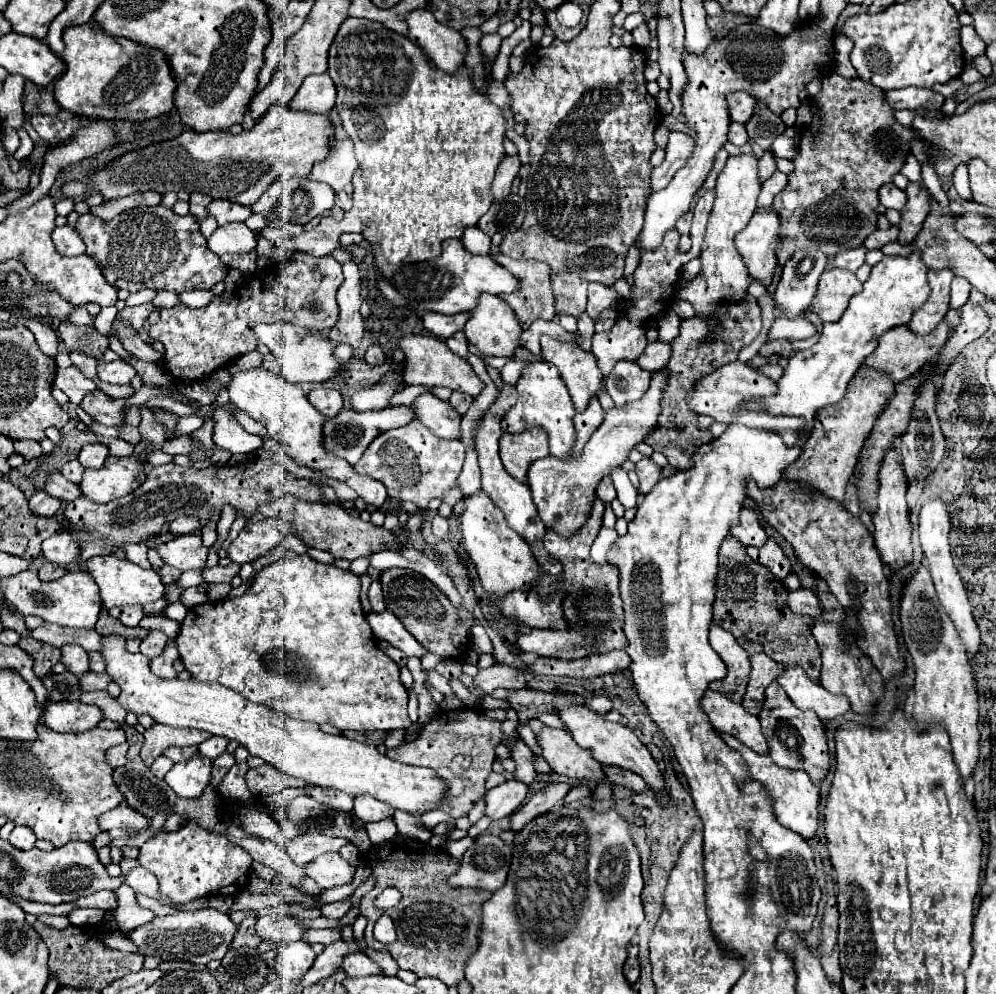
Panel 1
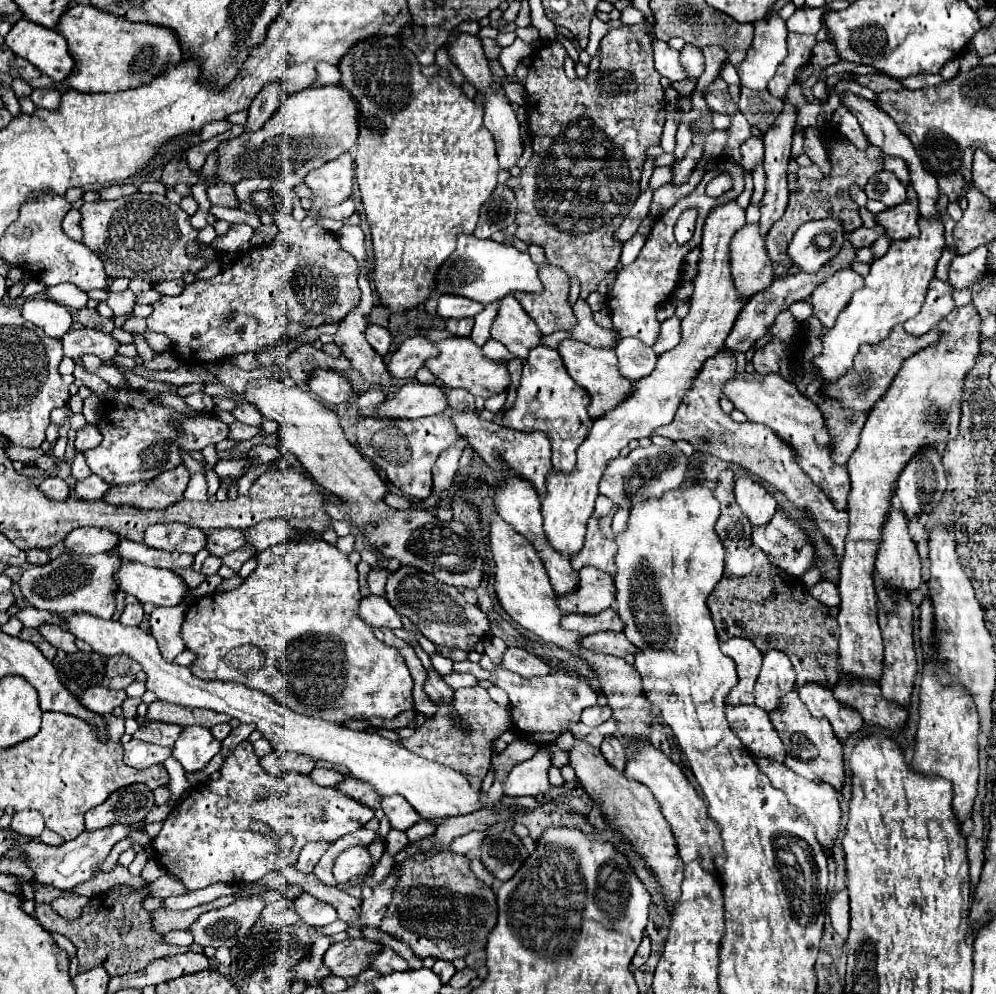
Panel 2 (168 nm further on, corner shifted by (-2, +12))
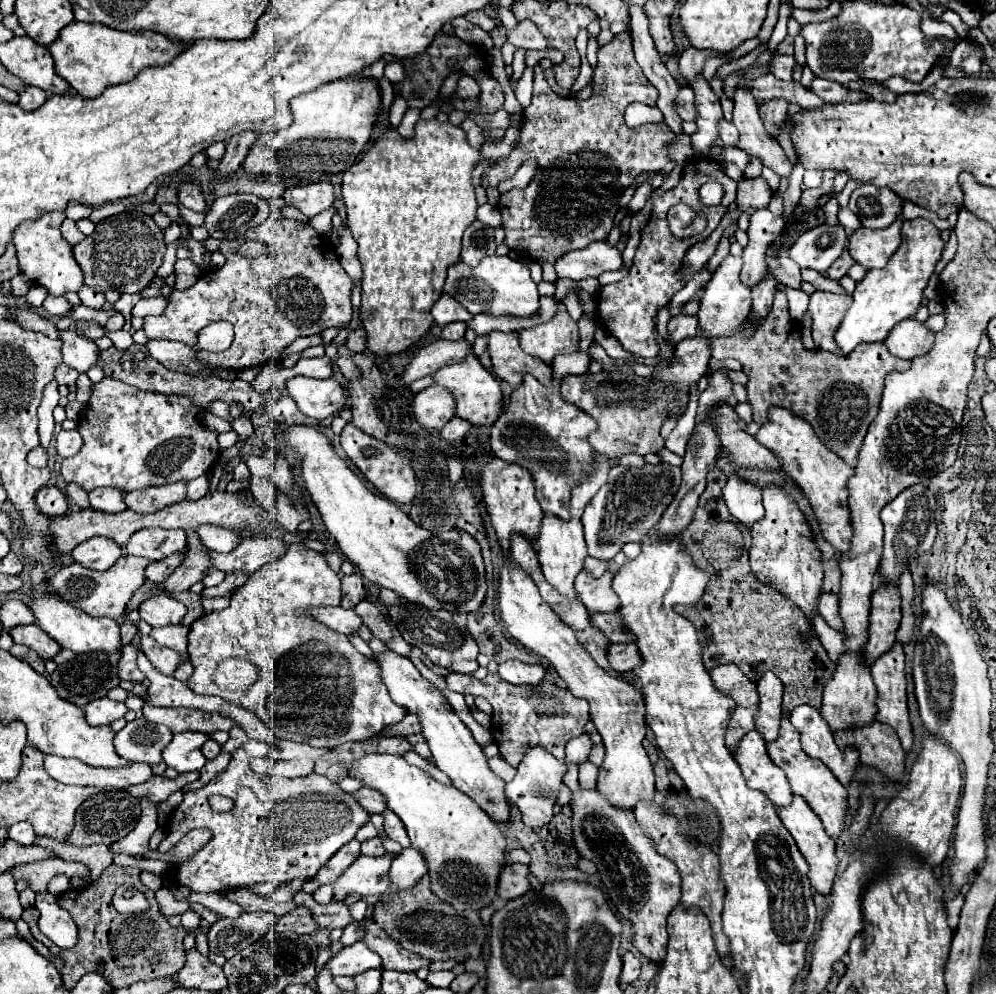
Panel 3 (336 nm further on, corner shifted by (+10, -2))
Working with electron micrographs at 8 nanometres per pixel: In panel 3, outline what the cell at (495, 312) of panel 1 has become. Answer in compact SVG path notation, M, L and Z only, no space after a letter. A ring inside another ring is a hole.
M493 330L487 340L489 356L493 362L493 372L509 382L511 388L517 388L523 380L523 374L533 374L541 384L549 384L551 380L551 366L543 364L543 360L535 356L527 356L519 348L517 332L499 332Z

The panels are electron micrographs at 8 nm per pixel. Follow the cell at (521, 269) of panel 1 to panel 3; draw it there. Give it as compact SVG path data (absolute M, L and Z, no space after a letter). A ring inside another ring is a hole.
M557 302L557 314L535 328L519 330L519 344L523 352L539 356L543 362L551 364L557 354L571 354L579 348L577 322L571 320L563 302Z

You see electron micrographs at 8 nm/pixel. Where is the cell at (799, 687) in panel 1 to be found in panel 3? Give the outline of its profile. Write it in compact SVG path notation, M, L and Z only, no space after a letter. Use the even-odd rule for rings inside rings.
M807 704L797 706L791 712L789 720L801 732L803 750L809 756L819 758L845 786L851 780L855 766L859 764L859 754L855 752L855 748L849 746L847 750L841 750L835 744L825 718L813 706L807 706Z

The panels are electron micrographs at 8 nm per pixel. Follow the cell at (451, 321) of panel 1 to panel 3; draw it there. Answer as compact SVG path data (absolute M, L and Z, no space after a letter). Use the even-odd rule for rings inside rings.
M443 294L435 306L431 308L431 314L435 318L435 324L439 326L447 326L451 322L469 322L473 316L455 300L451 300L451 296Z

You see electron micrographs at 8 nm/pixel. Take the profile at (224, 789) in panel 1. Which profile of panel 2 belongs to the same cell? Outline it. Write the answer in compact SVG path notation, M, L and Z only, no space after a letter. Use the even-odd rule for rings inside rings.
M245 740L225 758L217 782L207 780L171 810L163 830L153 840L153 848L165 870L179 876L187 890L207 888L215 882L241 884L259 880L271 870L293 866L307 842L331 844L337 838L363 828L373 816L369 806L339 794L335 788L323 788L305 774L267 774L253 752L253 744ZM251 820L265 822L281 834L281 842L251 832ZM294 842L293 852L283 860L277 844L283 844L287 850Z

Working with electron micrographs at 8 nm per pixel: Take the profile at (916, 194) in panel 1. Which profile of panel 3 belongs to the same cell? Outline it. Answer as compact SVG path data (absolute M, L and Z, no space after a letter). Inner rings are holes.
M895 220L891 226L883 230L855 230L849 236L849 252L855 258L855 262L863 264L869 270L883 268L901 244L901 224L903 220Z

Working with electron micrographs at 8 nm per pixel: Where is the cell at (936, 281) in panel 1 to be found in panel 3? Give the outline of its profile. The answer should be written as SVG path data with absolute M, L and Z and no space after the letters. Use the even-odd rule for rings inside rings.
M911 316L911 318L899 322L891 330L891 336L887 336L885 346L897 358L913 360L915 356L923 356L927 350L931 350L933 340L935 340L935 334L915 316Z

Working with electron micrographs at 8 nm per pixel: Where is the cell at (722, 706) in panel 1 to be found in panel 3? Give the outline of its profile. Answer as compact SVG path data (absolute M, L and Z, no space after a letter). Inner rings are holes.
M747 732L731 754L751 788L761 790L775 806L791 802L793 794L787 784L787 776L783 776L781 768L771 764L765 750L765 740L759 736L759 732Z

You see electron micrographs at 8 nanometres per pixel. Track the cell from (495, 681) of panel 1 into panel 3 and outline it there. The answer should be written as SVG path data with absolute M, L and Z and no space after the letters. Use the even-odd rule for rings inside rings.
M509 660L499 664L499 676L509 684L539 684L545 676L545 668L539 664Z

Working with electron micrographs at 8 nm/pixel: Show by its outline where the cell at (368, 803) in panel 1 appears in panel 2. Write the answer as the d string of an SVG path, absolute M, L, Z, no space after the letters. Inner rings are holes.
M399 796L383 798L381 808L391 818L391 826L395 830L407 830L421 820L419 814L415 814L415 808L407 806L407 802L403 802L403 798L399 798Z

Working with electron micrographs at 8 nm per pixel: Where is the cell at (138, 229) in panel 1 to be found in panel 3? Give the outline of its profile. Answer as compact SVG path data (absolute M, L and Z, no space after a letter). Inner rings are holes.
M137 210L123 212L101 220L91 236L73 246L73 254L85 274L85 286L99 292L117 290L121 294L135 294L155 278L155 272L163 262L163 230L149 214Z

